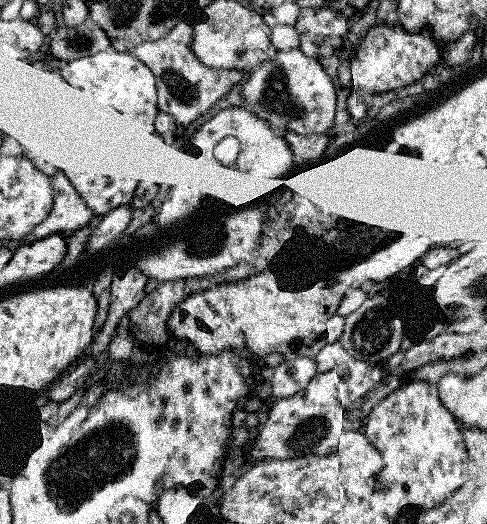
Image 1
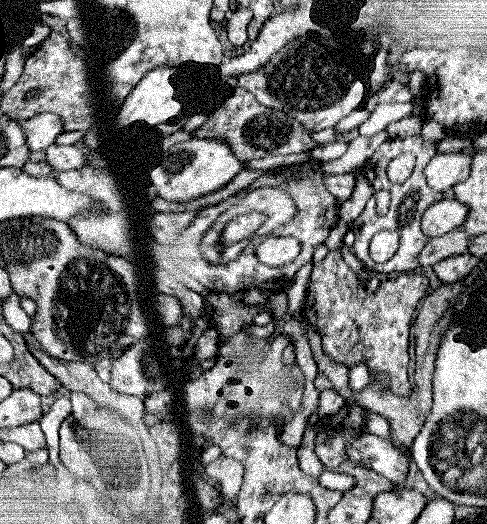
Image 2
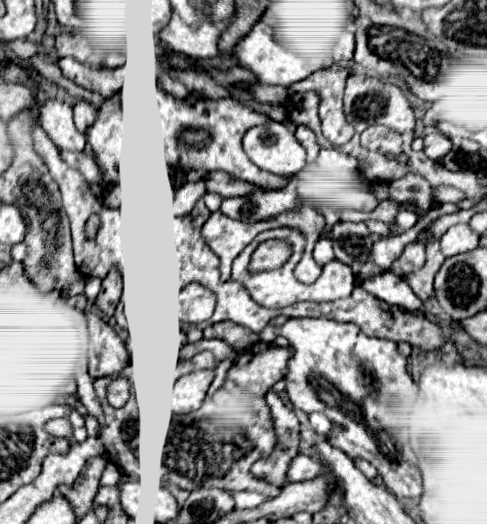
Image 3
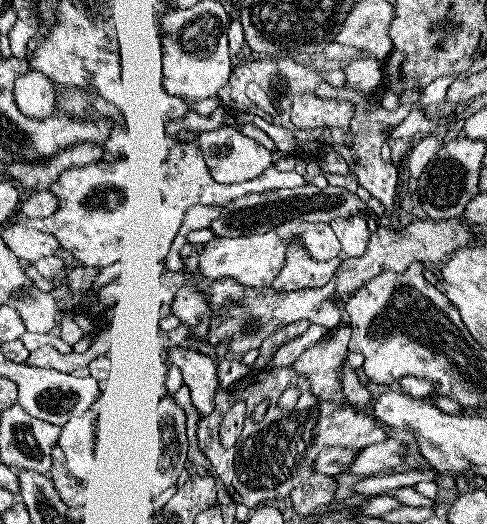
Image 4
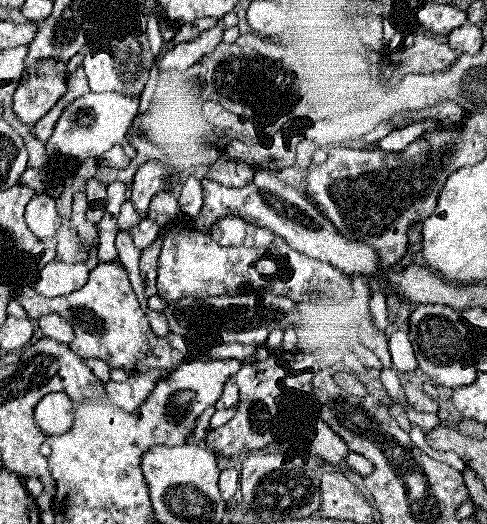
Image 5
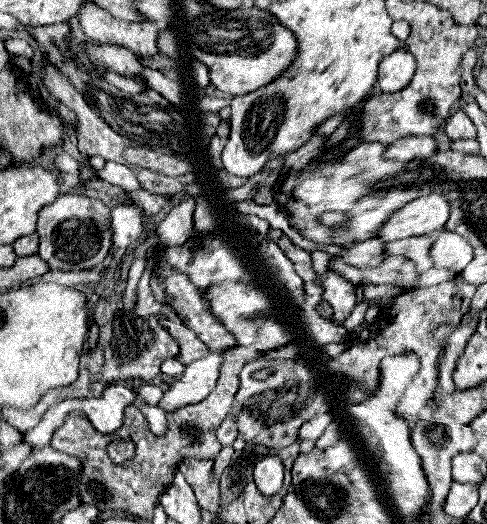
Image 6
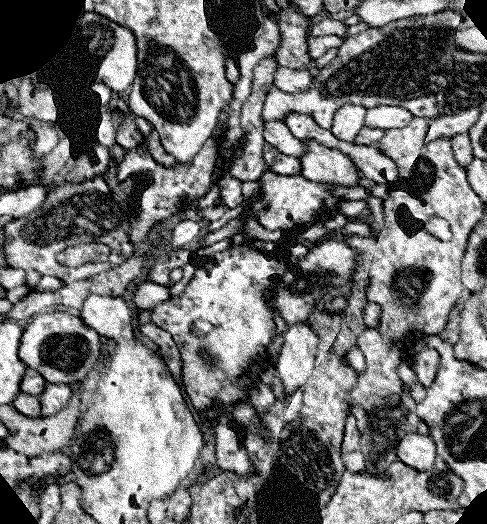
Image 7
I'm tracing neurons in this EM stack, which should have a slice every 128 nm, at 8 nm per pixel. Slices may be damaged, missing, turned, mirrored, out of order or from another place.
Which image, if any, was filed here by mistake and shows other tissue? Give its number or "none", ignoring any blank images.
1

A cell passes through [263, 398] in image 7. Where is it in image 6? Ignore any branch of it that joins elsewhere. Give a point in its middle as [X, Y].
[151, 394]

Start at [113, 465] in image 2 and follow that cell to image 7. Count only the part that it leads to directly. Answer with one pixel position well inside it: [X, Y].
[483, 177]

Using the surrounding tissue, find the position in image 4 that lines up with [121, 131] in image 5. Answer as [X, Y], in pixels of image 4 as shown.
[96, 392]

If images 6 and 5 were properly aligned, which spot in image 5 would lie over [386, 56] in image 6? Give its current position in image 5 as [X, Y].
[64, 430]

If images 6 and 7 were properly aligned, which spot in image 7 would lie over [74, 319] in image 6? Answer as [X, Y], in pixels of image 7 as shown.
[160, 400]

